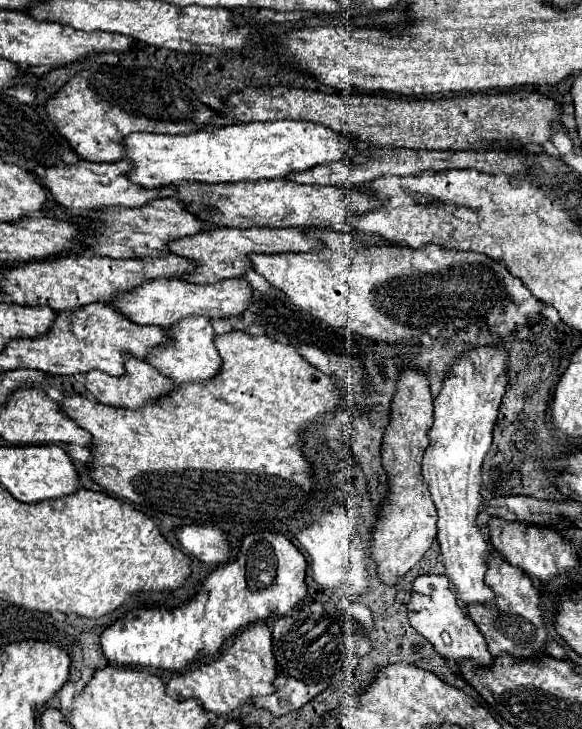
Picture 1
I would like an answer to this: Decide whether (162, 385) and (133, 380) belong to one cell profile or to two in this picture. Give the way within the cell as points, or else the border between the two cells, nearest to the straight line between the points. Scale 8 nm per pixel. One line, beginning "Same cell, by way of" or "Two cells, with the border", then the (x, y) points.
Same cell, by way of (148, 388)

